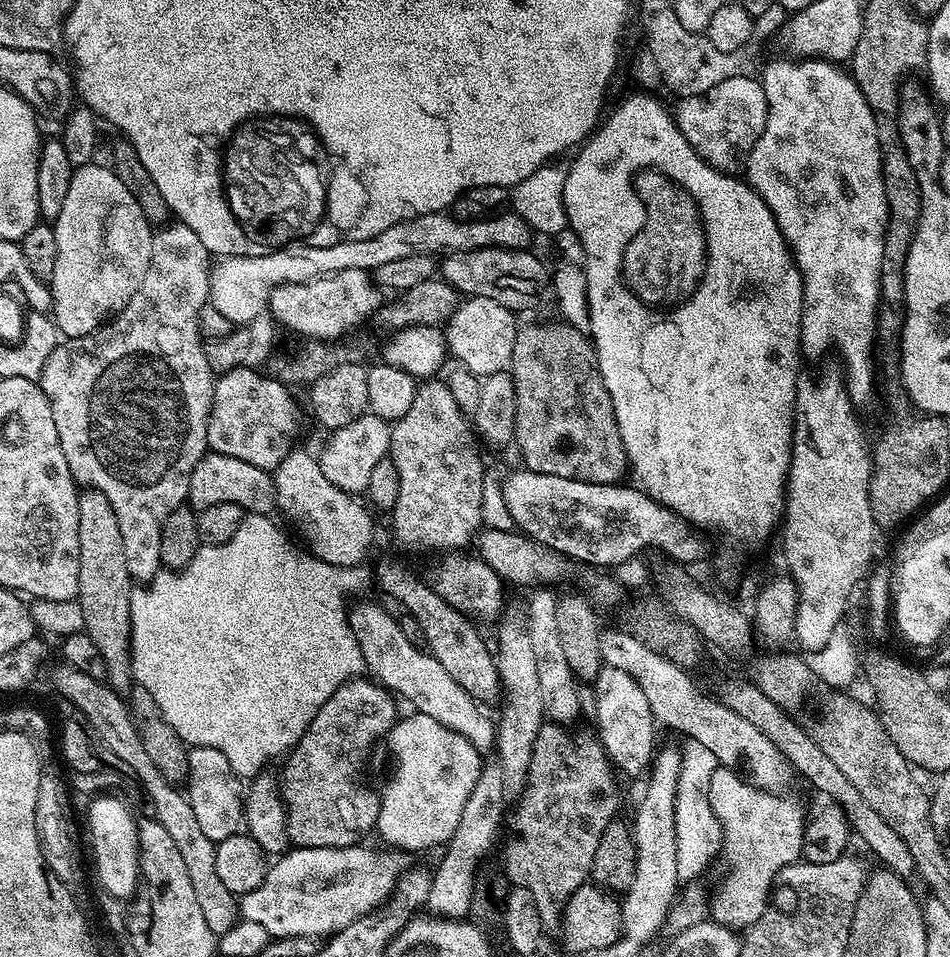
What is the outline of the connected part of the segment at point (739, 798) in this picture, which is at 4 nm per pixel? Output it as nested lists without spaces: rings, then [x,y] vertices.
[[[716,766],[713,770],[712,777],[710,778],[708,792],[709,806],[712,808],[712,813],[714,813],[718,818],[718,822],[720,823],[720,831],[722,833],[718,856],[719,859],[724,859],[724,864],[726,867],[728,867],[728,873],[725,874],[724,881],[722,881],[720,884],[720,889],[718,889],[717,892],[713,894],[713,896],[711,893],[710,916],[711,919],[715,921],[715,923],[721,924],[726,928],[731,928],[733,930],[747,930],[751,928],[754,922],[758,922],[758,918],[764,912],[764,908],[768,904],[768,897],[771,893],[772,885],[776,882],[776,873],[781,872],[781,870],[783,870],[786,865],[797,863],[797,861],[801,859],[802,853],[804,851],[804,830],[806,827],[806,815],[804,816],[803,810],[800,809],[794,801],[787,800],[787,795],[764,791],[763,789],[756,787],[753,783],[745,782],[744,780],[743,784],[743,782],[740,781],[734,773],[736,772],[733,771],[731,767]]]

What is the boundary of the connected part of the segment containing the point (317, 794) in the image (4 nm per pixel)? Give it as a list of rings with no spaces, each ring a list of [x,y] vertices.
[[[371,679],[348,680],[318,710],[310,726],[300,736],[295,748],[287,753],[284,764],[284,777],[279,777],[280,795],[284,797],[286,823],[289,841],[297,848],[351,848],[376,827],[380,809],[380,792],[367,788],[362,781],[352,781],[352,763],[360,764],[364,756],[372,752],[376,736],[387,737],[398,719],[397,701],[393,693]]]

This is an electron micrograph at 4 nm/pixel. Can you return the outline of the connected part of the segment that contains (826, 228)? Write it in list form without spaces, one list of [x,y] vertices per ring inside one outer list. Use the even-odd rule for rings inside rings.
[[[787,58],[788,60],[772,60],[763,65],[762,83],[764,85],[764,98],[768,113],[762,134],[758,142],[754,142],[748,154],[746,169],[748,168],[747,183],[764,199],[770,214],[775,218],[777,227],[783,236],[784,243],[800,271],[800,286],[803,300],[800,310],[800,351],[805,357],[820,356],[831,348],[836,348],[838,355],[844,359],[843,375],[846,377],[848,396],[853,405],[861,406],[874,394],[874,365],[873,344],[876,336],[876,308],[879,306],[879,263],[882,262],[884,231],[887,228],[888,208],[886,190],[883,188],[883,174],[880,168],[880,154],[878,136],[875,134],[876,114],[871,112],[871,106],[858,90],[855,80],[843,67],[819,58]]]

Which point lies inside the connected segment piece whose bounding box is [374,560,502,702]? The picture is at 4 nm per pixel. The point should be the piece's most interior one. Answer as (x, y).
(451, 637)

